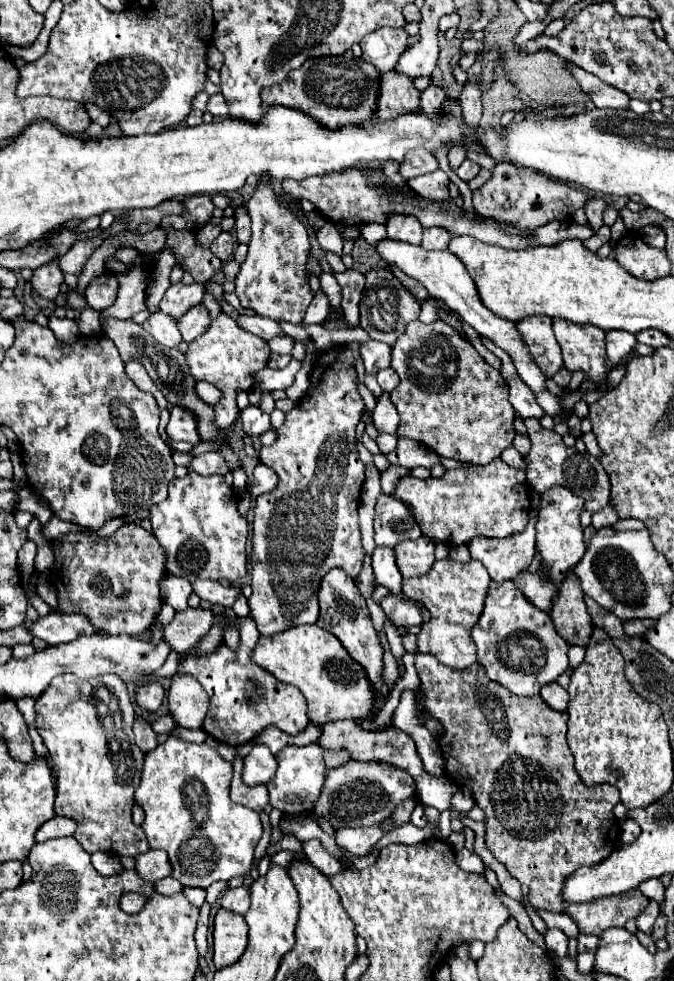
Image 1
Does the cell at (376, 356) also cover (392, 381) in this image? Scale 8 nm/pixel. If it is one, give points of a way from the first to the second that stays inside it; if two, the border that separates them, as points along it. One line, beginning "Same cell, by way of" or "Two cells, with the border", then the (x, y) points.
Two cells, with the border (384, 393), (384, 390), (380, 388), (380, 384), (378, 384), (377, 373), (380, 370), (388, 369), (391, 367)

